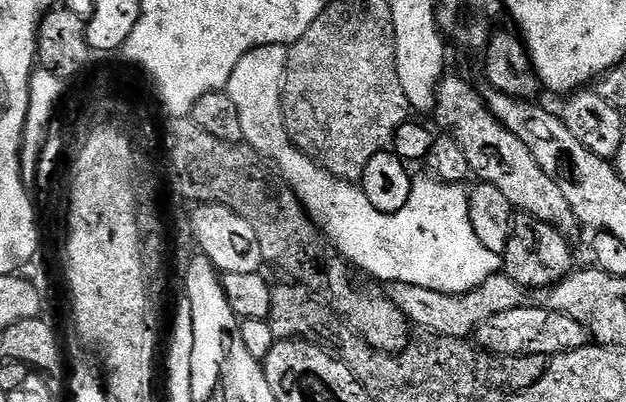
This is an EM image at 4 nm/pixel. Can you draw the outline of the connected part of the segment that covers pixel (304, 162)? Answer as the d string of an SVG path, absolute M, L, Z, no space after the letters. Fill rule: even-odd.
M261 46L252 52L248 52L240 60L240 64L236 64L236 72L232 72L232 76L228 80L225 88L225 93L232 96L232 104L236 104L236 112L240 112L240 128L245 145L250 146L253 150L258 151L263 158L269 160L276 167L282 179L294 189L296 196L302 201L302 205L306 207L307 214L318 223L323 234L326 235L331 247L341 257L345 258L350 263L351 267L363 270L366 274L371 274L374 278L379 278L382 284L388 282L399 282L400 284L420 284L420 288L432 288L436 292L448 292L449 294L463 294L472 288L476 288L480 284L484 284L484 280L488 280L493 274L499 273L504 266L503 255L496 252L488 252L488 248L484 248L484 244L480 244L480 240L476 237L476 232L472 228L472 220L470 219L470 196L465 185L457 182L439 182L433 176L420 176L414 178L414 187L408 196L408 204L404 204L404 208L400 208L400 212L395 214L385 214L376 208L372 208L372 203L368 201L368 196L362 190L361 185L346 182L342 178L337 178L336 175L326 171L326 167L321 162L309 158L305 152L299 150L295 146L294 141L290 139L290 133L286 130L286 122L282 119L282 79L286 77L286 65L288 64L289 49L284 46Z

